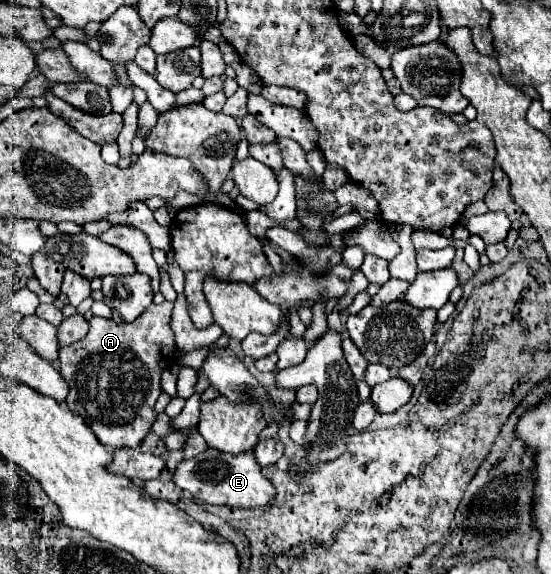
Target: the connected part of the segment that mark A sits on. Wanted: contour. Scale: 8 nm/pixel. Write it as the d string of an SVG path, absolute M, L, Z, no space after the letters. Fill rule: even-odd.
M163 302L161 306L151 304L137 320L133 322L117 322L113 318L99 318L93 316L89 320L89 332L85 338L61 346L59 350L59 362L61 362L61 376L65 378L69 386L67 406L71 412L85 418L87 426L95 432L101 444L109 448L135 448L141 444L141 440L149 434L153 422L155 422L155 402L159 398L161 390L161 374L175 362L177 344L175 336L169 328L169 318L173 312L171 302Z

